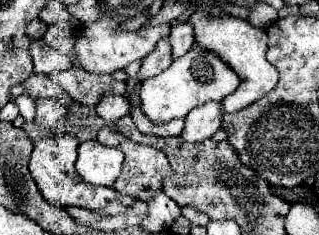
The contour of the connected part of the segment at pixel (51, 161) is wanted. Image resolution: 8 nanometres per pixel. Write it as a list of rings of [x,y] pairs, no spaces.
[[[55,134],[55,136],[45,136],[35,142],[31,160],[29,160],[29,172],[37,180],[39,192],[55,206],[67,208],[67,206],[81,206],[81,208],[91,208],[91,210],[103,210],[107,214],[123,212],[123,208],[131,206],[135,198],[123,196],[115,188],[105,188],[105,186],[91,186],[83,182],[83,178],[75,170],[75,158],[77,158],[77,146],[79,140],[71,134]]]

